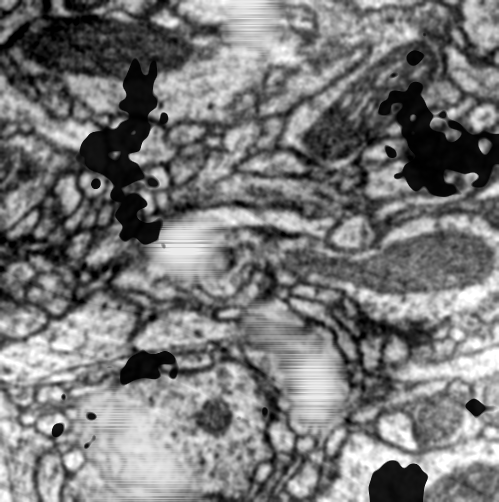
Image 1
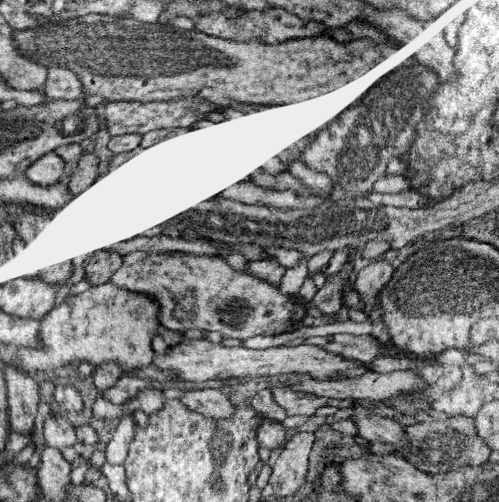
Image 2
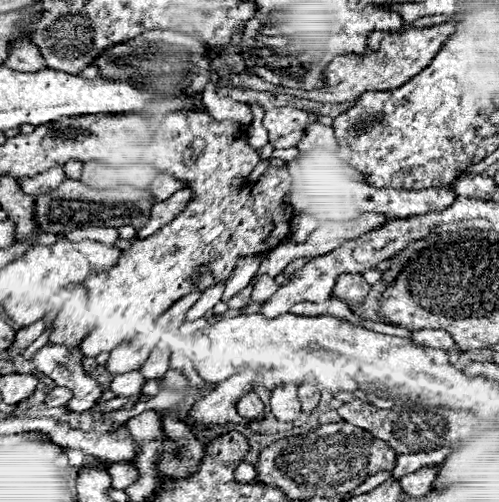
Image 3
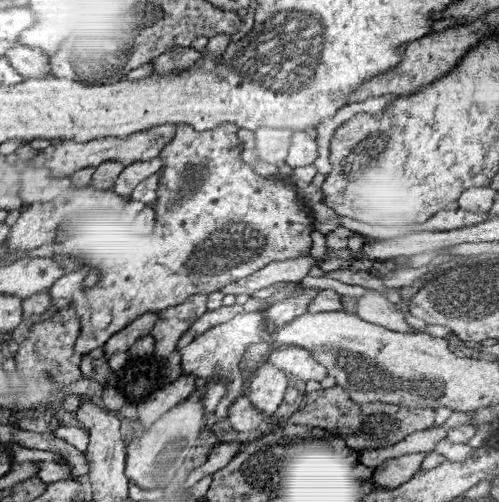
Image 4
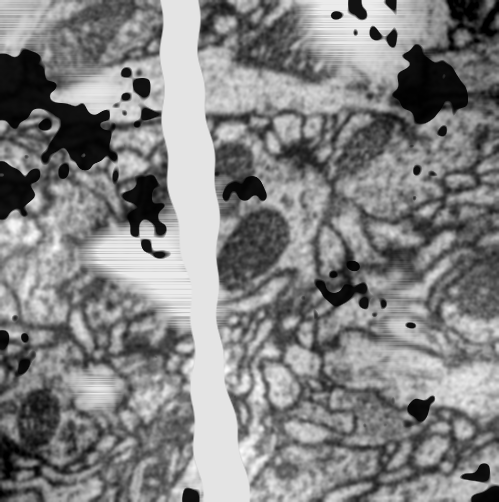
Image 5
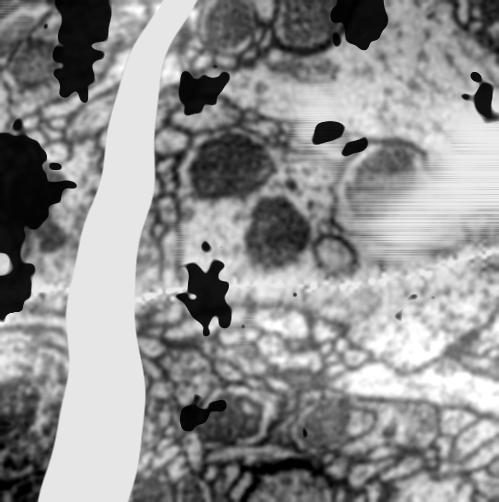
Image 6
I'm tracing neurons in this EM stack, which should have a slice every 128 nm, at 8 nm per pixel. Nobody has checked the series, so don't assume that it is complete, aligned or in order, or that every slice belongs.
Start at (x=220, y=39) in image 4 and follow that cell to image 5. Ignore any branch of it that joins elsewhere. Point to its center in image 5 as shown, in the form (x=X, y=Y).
(x=243, y=0)

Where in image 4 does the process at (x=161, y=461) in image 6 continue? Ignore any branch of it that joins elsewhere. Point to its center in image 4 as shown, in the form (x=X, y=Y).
(x=59, y=495)

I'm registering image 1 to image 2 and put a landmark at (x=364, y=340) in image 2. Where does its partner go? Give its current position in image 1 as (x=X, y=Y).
(x=345, y=317)

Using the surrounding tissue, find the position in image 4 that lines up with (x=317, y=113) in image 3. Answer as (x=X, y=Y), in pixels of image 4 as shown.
(x=316, y=132)

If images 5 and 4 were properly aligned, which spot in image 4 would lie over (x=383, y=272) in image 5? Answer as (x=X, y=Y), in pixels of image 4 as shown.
(x=380, y=275)

